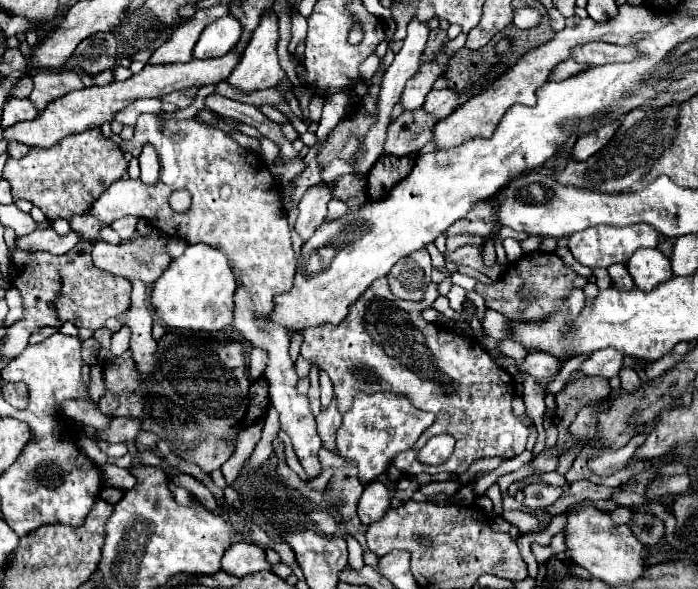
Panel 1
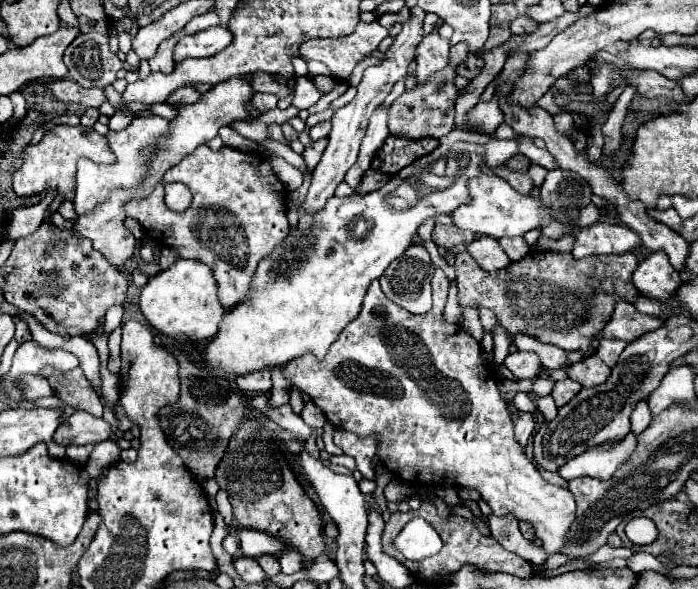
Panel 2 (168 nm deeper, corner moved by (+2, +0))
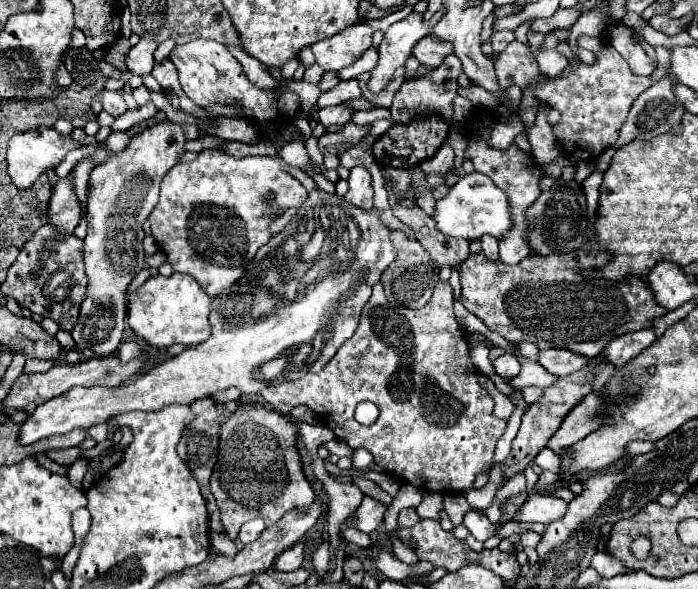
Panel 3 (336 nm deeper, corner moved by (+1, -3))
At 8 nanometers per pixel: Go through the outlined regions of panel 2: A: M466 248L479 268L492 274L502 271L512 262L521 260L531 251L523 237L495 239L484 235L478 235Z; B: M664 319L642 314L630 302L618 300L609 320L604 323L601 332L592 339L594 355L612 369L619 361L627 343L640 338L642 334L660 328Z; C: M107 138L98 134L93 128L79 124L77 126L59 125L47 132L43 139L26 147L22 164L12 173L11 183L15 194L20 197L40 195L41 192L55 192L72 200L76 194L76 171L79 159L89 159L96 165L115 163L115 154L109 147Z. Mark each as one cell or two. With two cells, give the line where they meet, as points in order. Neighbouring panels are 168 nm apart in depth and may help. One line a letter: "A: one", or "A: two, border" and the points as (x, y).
A: two, border (498, 239), (498, 245), (512, 261)
B: two, border (626, 343), (620, 339), (603, 338), (595, 346)
C: one

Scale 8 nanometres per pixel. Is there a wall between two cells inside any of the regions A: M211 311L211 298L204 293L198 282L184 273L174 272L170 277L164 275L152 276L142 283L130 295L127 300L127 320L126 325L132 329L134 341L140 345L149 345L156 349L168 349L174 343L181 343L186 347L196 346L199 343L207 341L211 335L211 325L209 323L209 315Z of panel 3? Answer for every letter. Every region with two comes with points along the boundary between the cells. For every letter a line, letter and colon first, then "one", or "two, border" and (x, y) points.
A: one

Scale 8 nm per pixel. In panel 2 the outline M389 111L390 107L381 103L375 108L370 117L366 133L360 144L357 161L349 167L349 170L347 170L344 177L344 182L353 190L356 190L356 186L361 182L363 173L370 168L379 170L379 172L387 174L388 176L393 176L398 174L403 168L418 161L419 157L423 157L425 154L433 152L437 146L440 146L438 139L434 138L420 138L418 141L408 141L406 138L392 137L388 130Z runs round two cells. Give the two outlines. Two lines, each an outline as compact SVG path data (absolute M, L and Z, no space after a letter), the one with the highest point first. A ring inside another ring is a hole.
M379 104L373 111L372 116L368 122L366 133L363 141L360 144L357 161L347 170L344 182L350 188L356 190L356 186L361 182L363 173L372 167L372 160L379 151L379 147L389 138L390 131L388 130L388 113L389 106Z
M389 135L387 141L379 147L379 151L374 156L371 168L393 176L418 161L419 157L433 152L437 146L440 146L440 143L434 138L408 141L406 138L394 138Z

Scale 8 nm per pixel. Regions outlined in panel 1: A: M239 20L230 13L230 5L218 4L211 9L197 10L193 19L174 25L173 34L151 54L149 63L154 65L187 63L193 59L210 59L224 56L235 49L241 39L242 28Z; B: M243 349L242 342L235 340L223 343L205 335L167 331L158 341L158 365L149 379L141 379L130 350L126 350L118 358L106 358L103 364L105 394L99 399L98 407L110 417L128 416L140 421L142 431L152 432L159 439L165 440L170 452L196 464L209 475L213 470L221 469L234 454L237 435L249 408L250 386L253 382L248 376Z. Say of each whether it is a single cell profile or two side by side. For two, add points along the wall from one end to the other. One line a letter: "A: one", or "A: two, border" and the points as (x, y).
A: two, border (230, 14), (213, 20), (200, 33), (191, 50), (194, 56)
B: one

